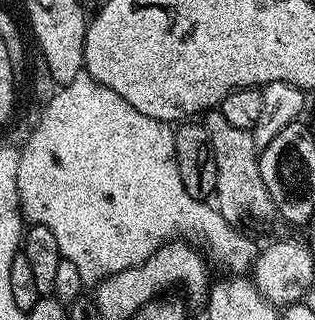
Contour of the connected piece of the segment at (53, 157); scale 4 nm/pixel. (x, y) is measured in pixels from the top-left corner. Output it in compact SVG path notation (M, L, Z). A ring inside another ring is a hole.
M85 70L76 78L72 78L71 85L66 94L58 95L54 100L53 107L46 114L46 119L42 121L42 126L38 128L37 136L34 136L30 146L26 148L26 154L22 158L21 171L18 176L18 206L22 213L23 221L30 224L48 226L52 230L52 235L56 238L56 246L60 246L62 259L73 262L76 270L80 274L83 285L97 286L109 276L115 276L117 272L123 272L129 268L136 267L137 264L144 263L151 254L160 250L165 244L177 241L181 238L186 242L193 242L200 246L211 269L219 268L222 274L244 274L254 267L254 260L257 258L260 248L254 245L254 240L250 236L241 236L239 229L233 224L229 224L218 211L213 203L206 200L197 200L184 190L184 182L180 182L180 170L176 166L176 150L174 149L174 128L165 120L148 118L148 114L140 114L120 94L108 90L108 86L94 84L90 75Z

